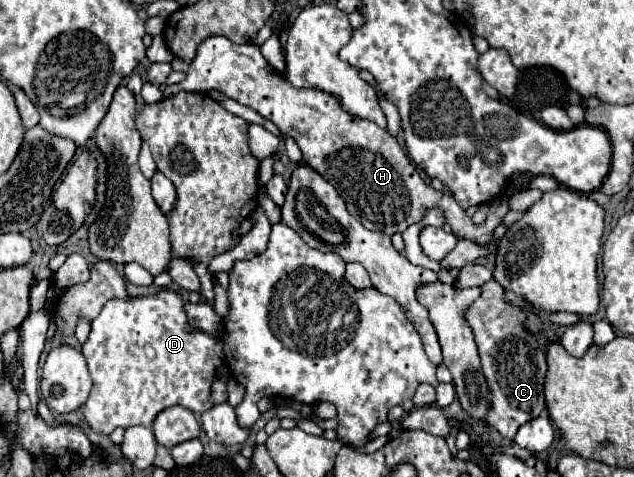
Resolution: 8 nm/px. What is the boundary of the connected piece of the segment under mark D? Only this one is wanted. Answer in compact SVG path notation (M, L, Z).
M160 290L156 294L148 294L148 296L132 296L128 300L108 300L108 304L102 308L102 312L98 314L98 318L92 320L92 330L88 334L88 340L82 344L82 354L86 356L88 360L88 368L90 368L90 374L92 374L92 392L84 404L84 418L88 422L88 426L94 430L94 432L100 432L100 434L112 434L114 428L122 426L122 428L130 428L130 426L152 426L154 418L170 408L170 406L184 406L192 412L206 412L208 408L212 408L210 404L210 388L212 388L212 382L216 378L216 368L218 364L222 364L224 360L224 352L222 352L222 342L216 338L216 336L208 336L208 332L204 330L196 330L188 324L188 316L184 312L184 300L180 296L180 292L174 292L174 290Z

